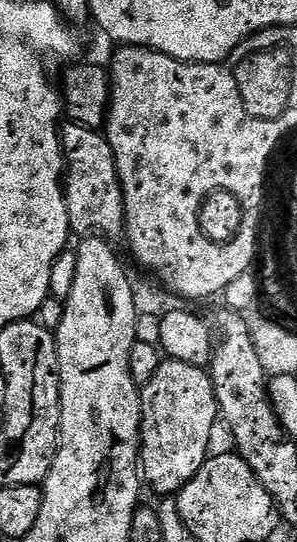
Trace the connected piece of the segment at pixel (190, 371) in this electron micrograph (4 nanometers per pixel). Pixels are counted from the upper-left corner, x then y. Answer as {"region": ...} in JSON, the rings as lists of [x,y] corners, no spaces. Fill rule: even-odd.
{"region":[[[161,361],[158,372],[150,376],[150,384],[140,390],[140,457],[138,459],[142,478],[157,490],[160,496],[172,496],[185,486],[210,457],[208,445],[212,442],[212,429],[218,426],[216,397],[212,387],[211,373],[205,367],[185,362]]]}

